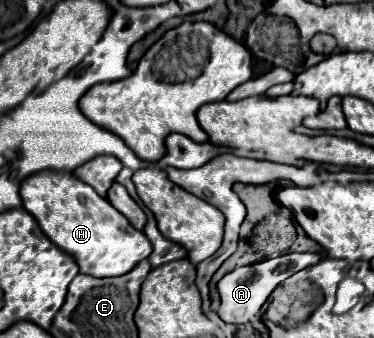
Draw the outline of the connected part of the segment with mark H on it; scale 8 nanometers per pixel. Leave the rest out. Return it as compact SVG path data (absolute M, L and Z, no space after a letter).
M37 172L21 182L21 198L23 208L35 216L45 236L71 254L83 274L95 278L123 276L153 252L149 238L133 228L129 220L109 204L109 200L97 196L91 186L77 180L73 172Z

